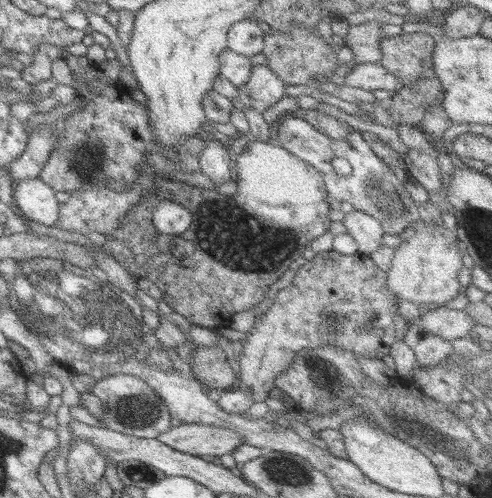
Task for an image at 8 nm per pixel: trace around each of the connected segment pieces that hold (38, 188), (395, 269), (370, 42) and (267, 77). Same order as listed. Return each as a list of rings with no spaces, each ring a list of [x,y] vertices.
[[[36,178],[14,183],[11,200],[15,214],[22,219],[53,226],[57,221],[59,209],[55,193],[47,184],[39,182]]]
[[[422,220],[416,221],[402,234],[401,245],[393,250],[393,257],[386,272],[386,287],[399,302],[407,301],[417,306],[427,304],[427,308],[434,309],[443,307],[457,295],[459,290],[457,276],[459,271],[463,270],[461,262],[463,254],[458,250],[454,234],[443,226],[426,223]]]
[[[382,18],[349,26],[343,43],[353,53],[355,64],[377,63],[381,58],[380,42],[385,37],[381,28],[385,22]]]
[[[265,64],[253,65],[247,82],[237,89],[244,108],[262,113],[284,96],[286,84]]]

